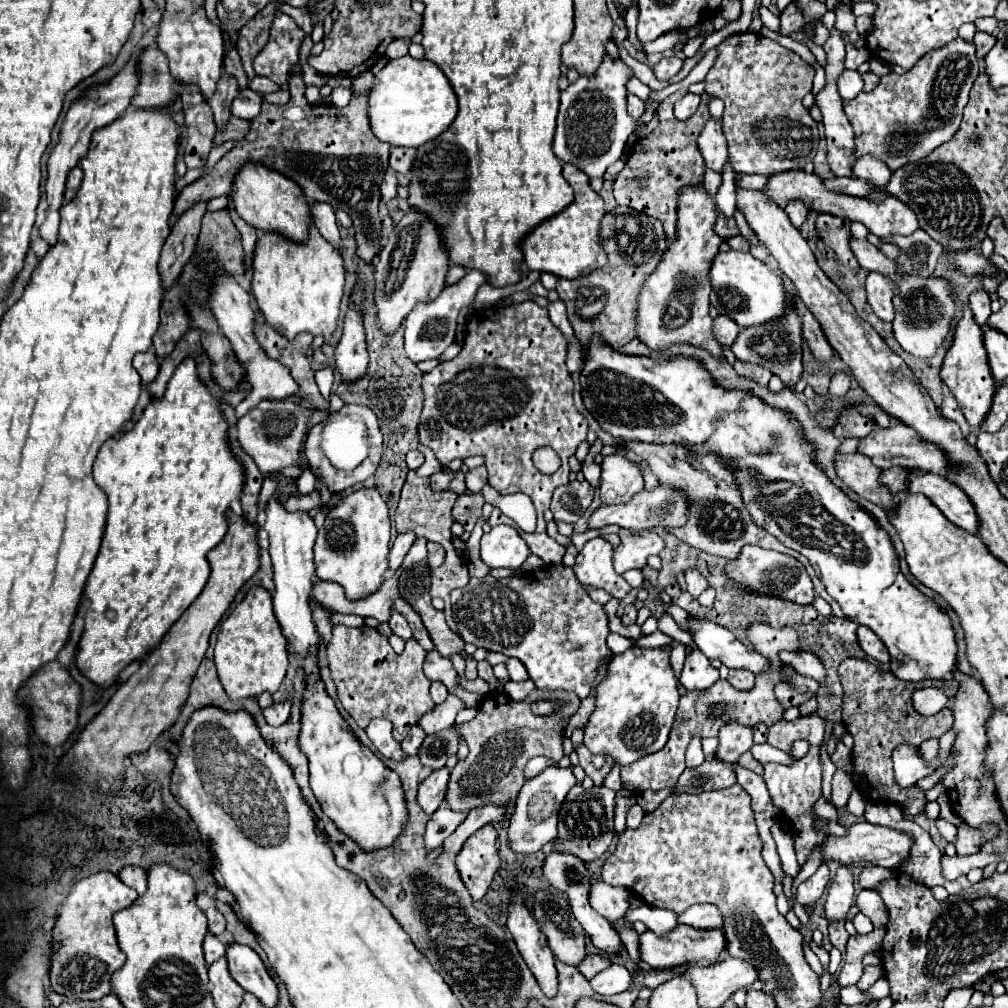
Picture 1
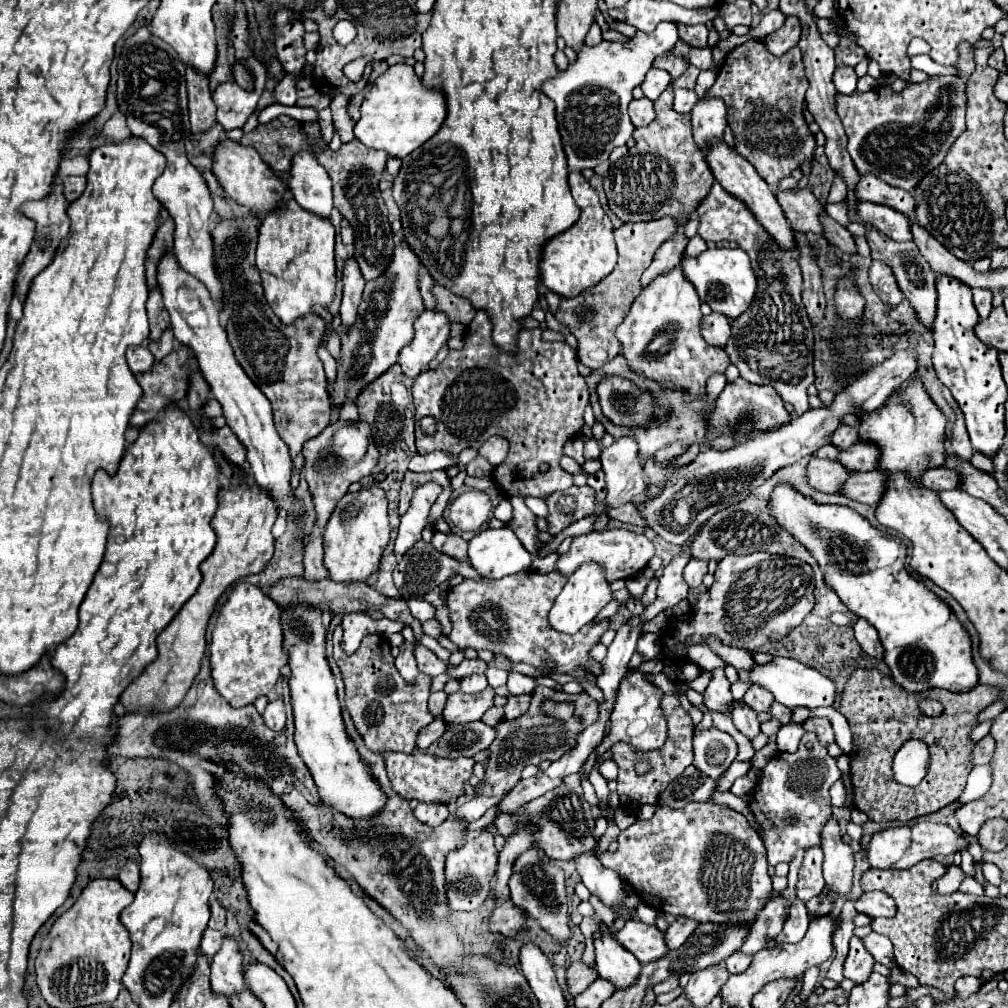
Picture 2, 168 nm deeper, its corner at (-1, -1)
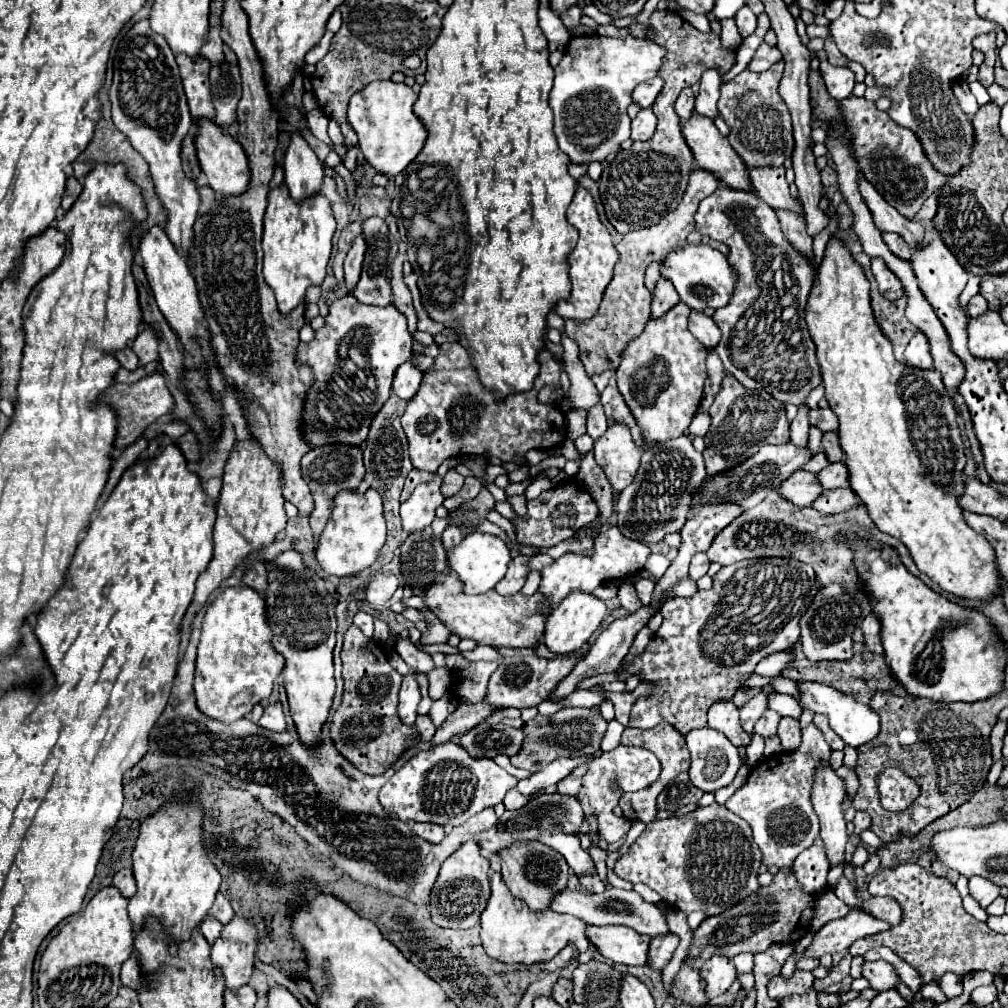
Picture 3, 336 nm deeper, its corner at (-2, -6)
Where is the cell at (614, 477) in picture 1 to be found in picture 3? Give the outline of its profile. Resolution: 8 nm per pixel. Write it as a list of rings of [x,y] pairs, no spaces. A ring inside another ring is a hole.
[[[611,425],[607,433],[595,441],[595,461],[605,471],[613,491],[621,493],[637,475],[643,447],[635,445],[625,425]]]

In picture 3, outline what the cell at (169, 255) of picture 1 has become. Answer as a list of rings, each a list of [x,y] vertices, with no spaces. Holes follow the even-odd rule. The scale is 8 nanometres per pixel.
[[[143,325],[139,337],[133,341],[133,347],[131,347],[139,359],[141,359],[141,365],[147,365],[151,361],[155,361],[159,357],[157,349],[159,349],[159,335],[155,331],[153,325]]]

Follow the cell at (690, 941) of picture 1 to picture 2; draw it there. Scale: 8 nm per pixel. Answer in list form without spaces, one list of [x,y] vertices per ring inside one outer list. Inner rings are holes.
[[[628,920],[618,932],[614,932],[614,938],[642,964],[658,960],[668,952],[664,944],[664,934],[656,926],[648,926],[642,922]]]

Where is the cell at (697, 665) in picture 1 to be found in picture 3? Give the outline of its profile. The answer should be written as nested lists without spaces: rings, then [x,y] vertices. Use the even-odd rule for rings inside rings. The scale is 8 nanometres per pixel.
[[[715,701],[707,711],[707,727],[721,731],[735,747],[749,745],[751,735],[743,735],[741,723],[739,723],[739,707],[733,701]]]

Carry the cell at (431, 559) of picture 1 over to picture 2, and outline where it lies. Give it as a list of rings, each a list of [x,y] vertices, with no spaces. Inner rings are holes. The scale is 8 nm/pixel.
[[[436,532],[432,538],[432,544],[436,550],[456,558],[456,560],[464,560],[466,558],[466,550],[468,550],[468,542],[464,538],[460,538],[458,534],[442,534]]]

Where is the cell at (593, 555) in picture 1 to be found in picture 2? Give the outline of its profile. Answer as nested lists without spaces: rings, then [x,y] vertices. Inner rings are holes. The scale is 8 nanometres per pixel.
[[[588,562],[568,578],[566,586],[562,588],[560,596],[556,598],[548,614],[548,622],[554,630],[560,630],[562,634],[576,634],[582,626],[592,622],[610,600],[612,600],[612,590],[610,590],[610,584],[604,580],[604,570],[594,562]]]

